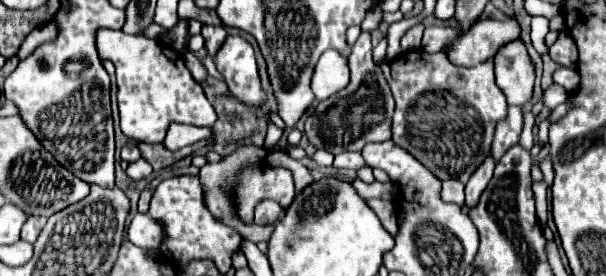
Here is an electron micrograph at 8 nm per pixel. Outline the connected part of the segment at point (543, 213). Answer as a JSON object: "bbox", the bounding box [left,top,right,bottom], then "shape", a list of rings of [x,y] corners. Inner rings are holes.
{"bbox":[533,182,547,224],"shape":[[[533,182],[533,194],[535,194],[535,202],[537,202],[539,222],[545,224],[547,222],[547,186],[545,186],[545,182]]]}

